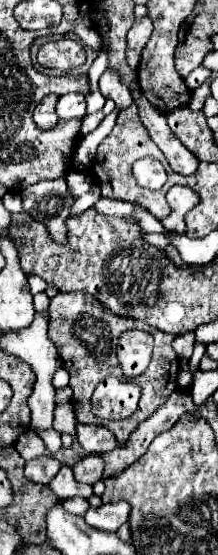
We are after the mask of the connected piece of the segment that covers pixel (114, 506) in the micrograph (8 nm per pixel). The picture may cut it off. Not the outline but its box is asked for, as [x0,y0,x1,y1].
[84,501,130,531]

